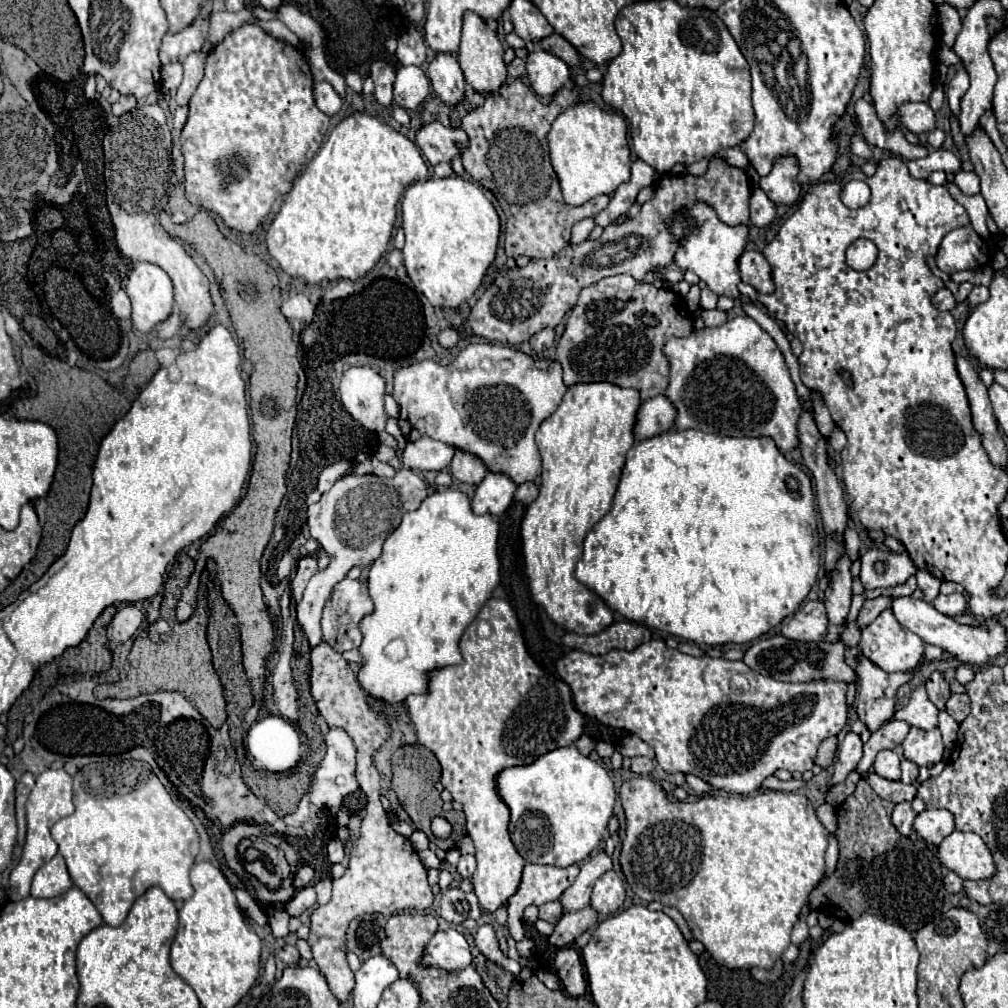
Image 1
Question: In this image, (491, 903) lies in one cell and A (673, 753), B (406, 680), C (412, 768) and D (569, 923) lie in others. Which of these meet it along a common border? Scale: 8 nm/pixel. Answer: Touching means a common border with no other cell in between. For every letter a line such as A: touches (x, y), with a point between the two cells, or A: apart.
A: touches (571, 693)
B: touches (451, 664)
C: touches (435, 757)
D: apart

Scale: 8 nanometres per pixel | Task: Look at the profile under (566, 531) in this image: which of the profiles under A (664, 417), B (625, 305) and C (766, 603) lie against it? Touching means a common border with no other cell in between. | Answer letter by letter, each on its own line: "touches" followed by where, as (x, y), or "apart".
A: touches (635, 421)
B: touches (611, 383)
C: touches (590, 529)

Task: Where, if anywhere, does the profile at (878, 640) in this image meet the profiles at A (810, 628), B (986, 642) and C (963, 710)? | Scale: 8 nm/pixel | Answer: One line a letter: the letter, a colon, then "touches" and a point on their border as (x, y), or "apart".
A: apart
B: touches (906, 627)
C: apart

